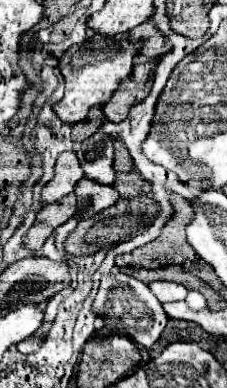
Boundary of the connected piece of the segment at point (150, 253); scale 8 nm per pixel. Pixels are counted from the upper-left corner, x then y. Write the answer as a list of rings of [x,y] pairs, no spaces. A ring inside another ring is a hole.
[[[172,194],[172,206],[176,210],[174,218],[164,226],[162,236],[142,248],[136,248],[132,254],[124,254],[116,258],[116,266],[124,268],[146,268],[146,270],[154,270],[154,268],[162,268],[162,266],[170,266],[170,264],[184,264],[194,262],[196,260],[196,252],[194,248],[188,244],[186,240],[186,230],[184,226],[190,224],[190,220],[194,218],[192,206],[186,198]]]

